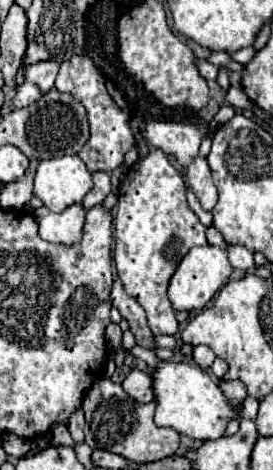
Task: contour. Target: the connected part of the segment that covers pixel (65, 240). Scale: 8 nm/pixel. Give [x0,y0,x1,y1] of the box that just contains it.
[34,205,86,245]

